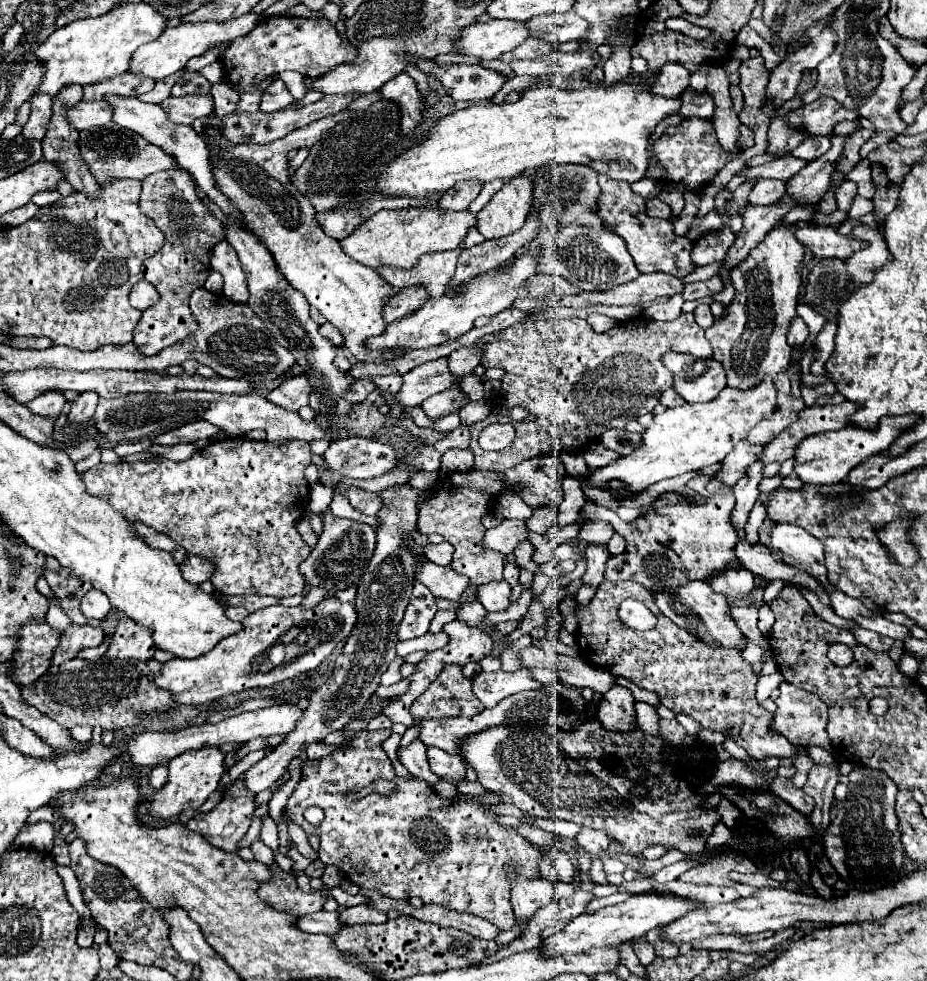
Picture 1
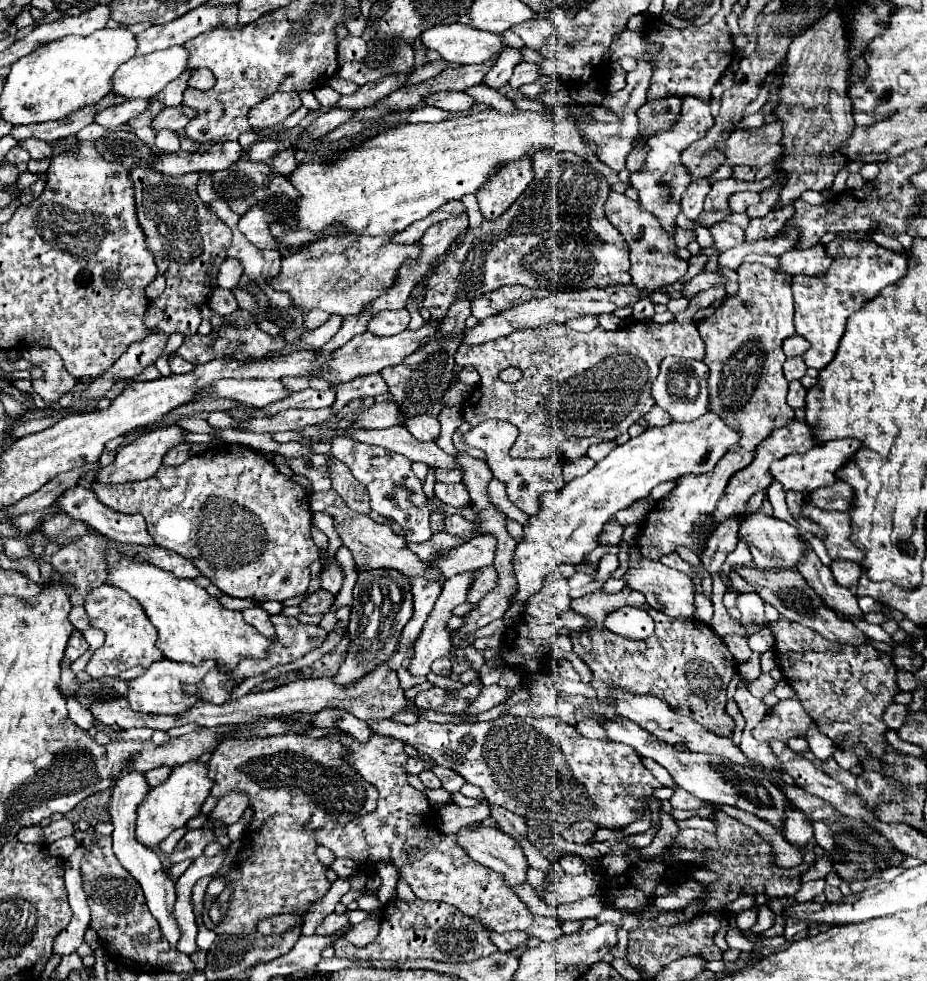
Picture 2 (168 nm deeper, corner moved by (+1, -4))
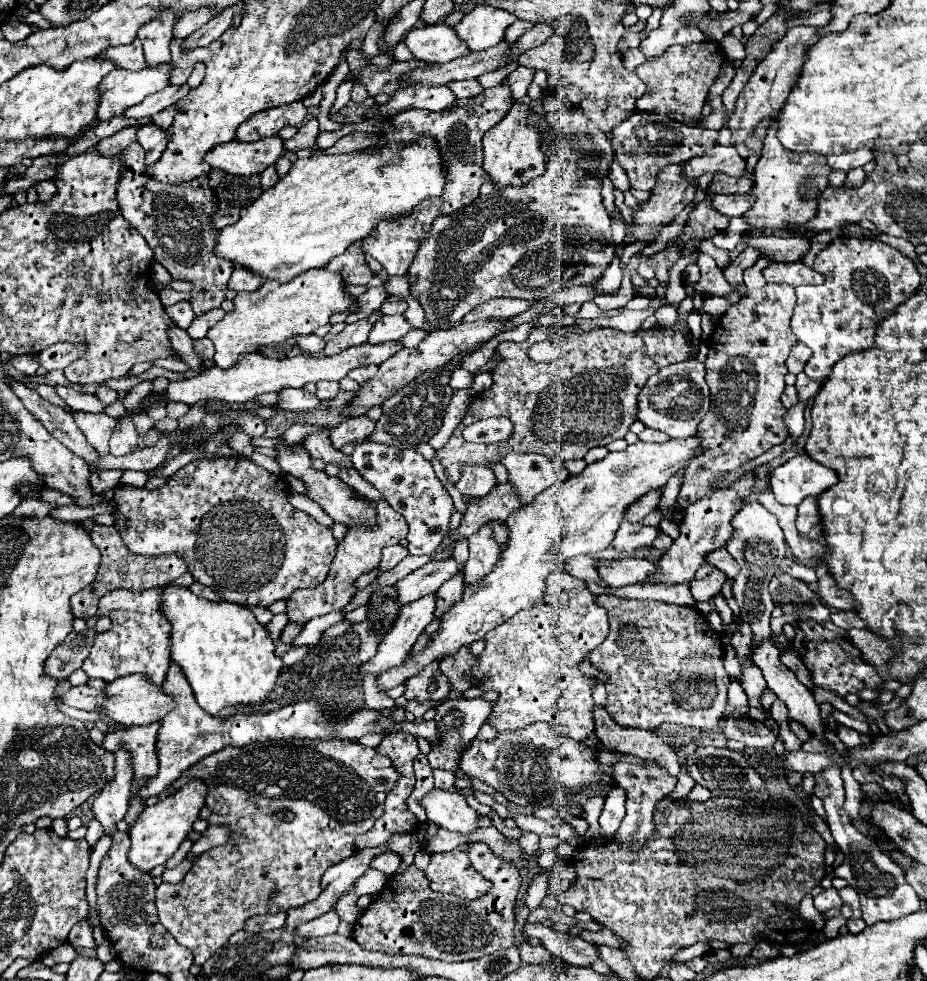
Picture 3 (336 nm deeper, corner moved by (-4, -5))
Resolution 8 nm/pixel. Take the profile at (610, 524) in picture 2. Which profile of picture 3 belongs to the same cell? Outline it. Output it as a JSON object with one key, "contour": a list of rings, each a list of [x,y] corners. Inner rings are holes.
{"contour":[[[651,490],[647,496],[643,496],[643,500],[637,500],[637,504],[631,504],[631,508],[627,508],[625,512],[625,520],[629,520],[631,524],[641,522],[647,514],[651,514],[661,498],[663,490]]]}

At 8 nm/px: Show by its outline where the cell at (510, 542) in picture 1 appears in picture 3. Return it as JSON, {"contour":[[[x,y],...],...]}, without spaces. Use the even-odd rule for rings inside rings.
{"contour":[[[455,558],[427,562],[419,570],[411,572],[407,578],[397,582],[397,590],[399,590],[397,600],[401,604],[409,604],[431,592],[437,592],[441,588],[441,584],[451,580],[457,572],[459,572],[459,564]]]}

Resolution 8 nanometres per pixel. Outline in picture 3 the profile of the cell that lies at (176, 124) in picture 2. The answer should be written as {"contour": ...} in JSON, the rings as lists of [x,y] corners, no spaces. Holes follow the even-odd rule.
{"contour":[[[149,122],[149,124],[145,124],[145,126],[139,128],[139,132],[137,132],[137,142],[139,142],[139,144],[143,146],[143,150],[147,152],[145,160],[147,160],[147,164],[151,166],[153,162],[159,160],[161,152],[163,152],[165,146],[167,146],[167,130],[161,130],[157,124]]]}

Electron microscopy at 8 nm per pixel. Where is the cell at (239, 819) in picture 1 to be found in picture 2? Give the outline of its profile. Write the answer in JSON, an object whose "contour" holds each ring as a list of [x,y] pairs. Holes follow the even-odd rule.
{"contour":[[[196,829],[196,831],[186,831],[186,835],[180,839],[176,845],[174,853],[170,855],[170,863],[176,865],[184,859],[196,859],[204,853],[204,847],[214,841],[214,833],[206,829]]]}

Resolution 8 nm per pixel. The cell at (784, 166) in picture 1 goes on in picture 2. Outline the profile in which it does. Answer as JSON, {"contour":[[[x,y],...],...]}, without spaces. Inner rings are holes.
{"contour":[[[736,179],[716,181],[716,183],[712,183],[710,193],[706,195],[704,211],[724,211],[728,195],[732,195],[736,191],[742,191],[742,189],[752,189],[752,191],[760,193],[766,187],[766,183],[770,183],[770,179],[764,179],[762,183],[742,183],[742,181],[736,181]]]}

